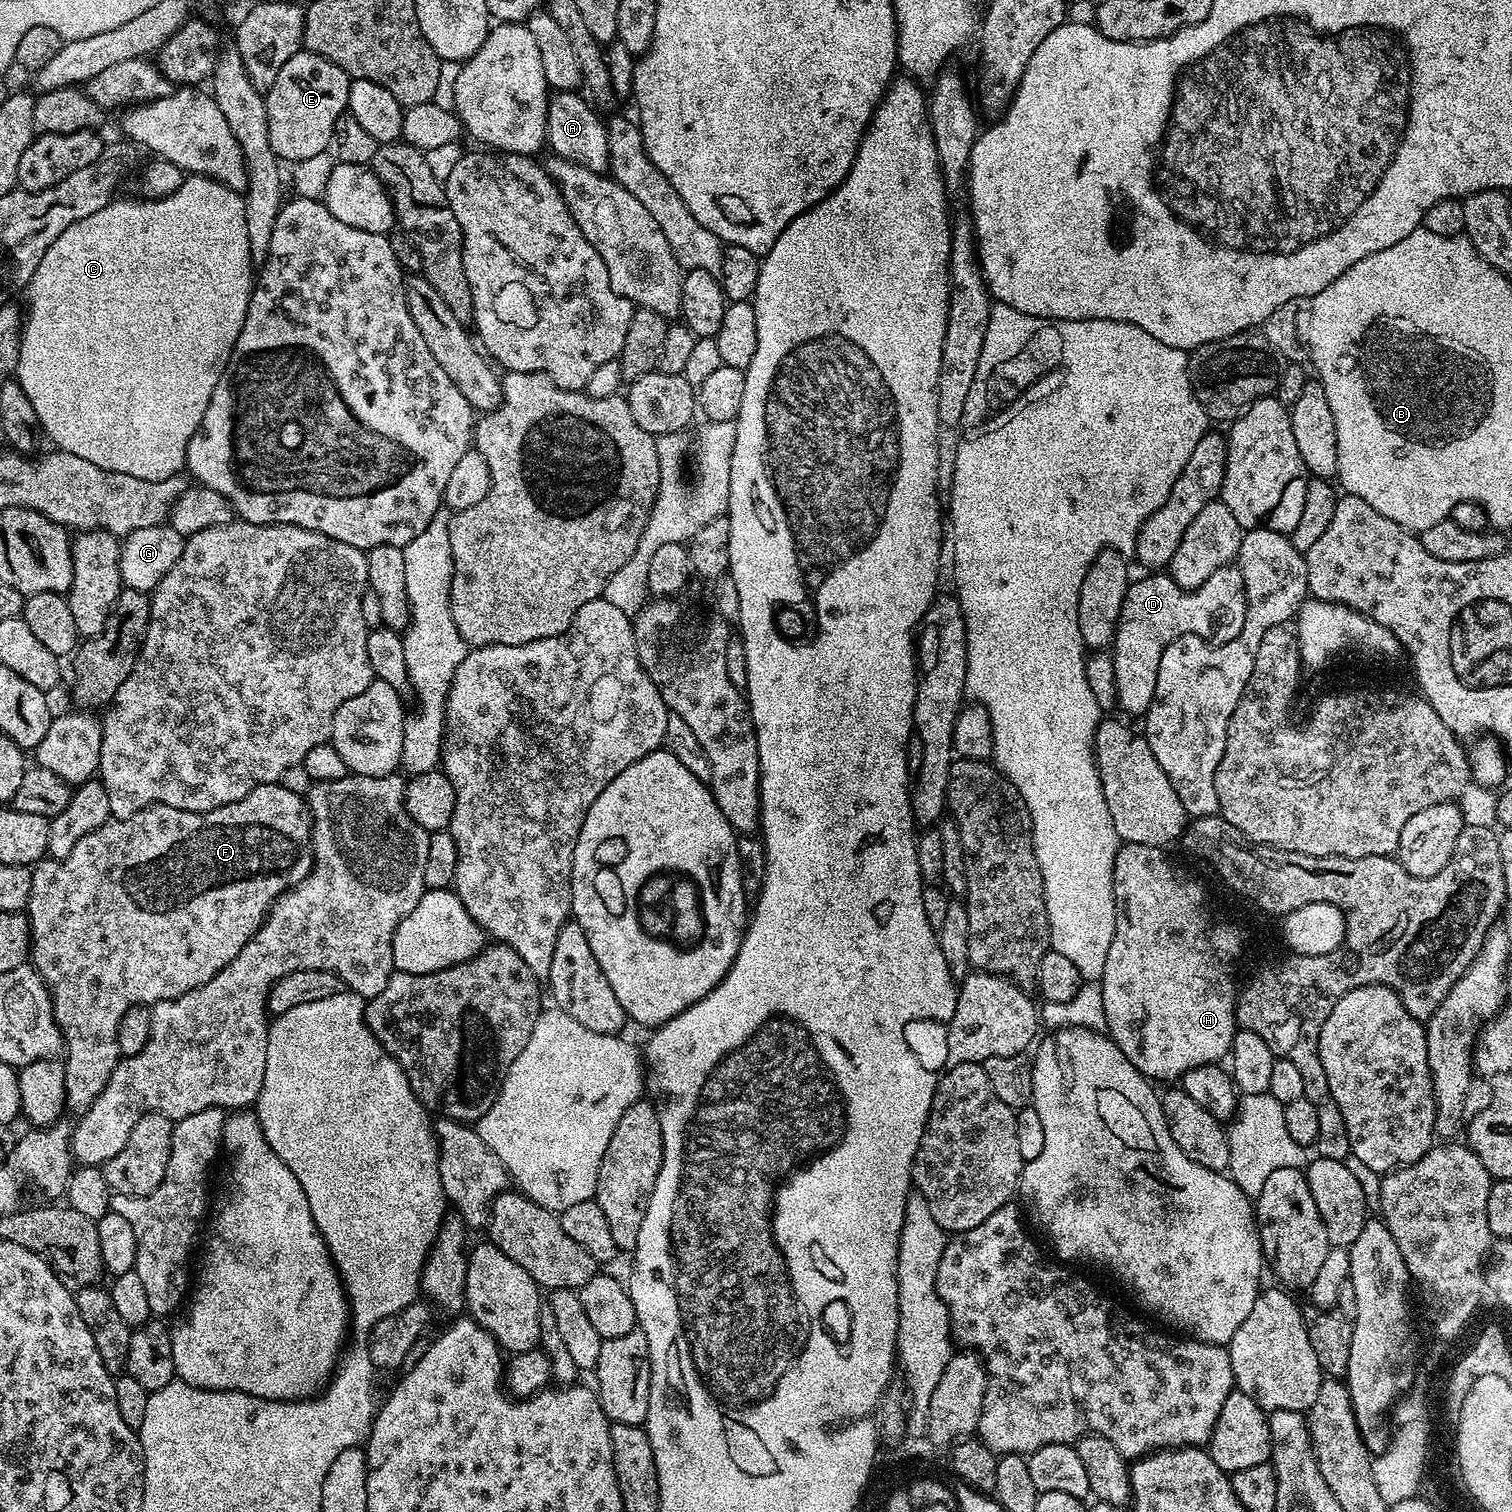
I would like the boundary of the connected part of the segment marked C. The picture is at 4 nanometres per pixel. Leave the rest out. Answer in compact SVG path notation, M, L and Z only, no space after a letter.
M188 174L181 179L174 194L139 199L113 200L105 208L98 210L98 214L90 214L90 218L82 218L82 222L74 222L74 226L66 226L66 230L58 234L54 246L46 250L26 289L28 312L26 308L14 379L22 386L26 398L30 398L30 406L34 406L34 414L38 414L38 422L45 437L49 441L52 439L56 443L53 445L59 451L78 454L78 458L86 458L86 462L94 462L94 466L107 472L161 480L177 475L185 467L184 459L190 438L194 438L206 414L206 406L210 406L214 386L218 386L218 378L222 378L230 362L230 354L238 342L238 334L242 334L254 287L254 263L246 232L244 197L241 193L227 188L217 180L211 180L209 176Z

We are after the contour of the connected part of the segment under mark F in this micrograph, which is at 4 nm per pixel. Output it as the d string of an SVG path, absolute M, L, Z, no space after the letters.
M283 783L263 784L254 790L250 790L250 794L246 794L246 798L238 798L238 802L230 802L226 806L218 806L209 812L191 812L190 810L178 810L174 806L166 806L165 804L152 804L149 808L143 808L130 818L125 820L117 820L109 818L98 830L94 830L90 834L86 834L86 838L82 838L82 842L78 842L78 846L74 846L74 850L70 850L70 854L66 854L66 858L61 860L53 860L45 858L32 868L32 881L30 882L30 898L26 915L28 925L32 927L32 951L30 953L31 967L44 980L44 985L48 987L48 992L52 995L52 1009L54 1010L54 1018L58 1022L60 1032L64 1035L64 1047L66 1051L63 1053L64 1062L64 1085L68 1091L67 1107L76 1111L76 1114L83 1114L91 1106L98 1094L102 1094L102 1090L106 1086L106 1082L110 1078L110 1074L114 1074L117 1064L120 1063L122 1057L118 1050L118 1026L122 1022L122 1018L132 1008L141 1006L151 1006L158 1000L173 1000L182 994L186 994L190 990L194 990L198 986L202 986L206 982L210 982L210 978L214 978L220 973L226 965L234 958L238 958L238 950L242 950L242 946L246 946L246 942L250 942L250 938L264 924L264 919L268 913L272 911L273 904L283 892L288 892L291 888L301 884L306 877L312 872L312 816L308 813L308 805L305 797L299 796L291 792L289 788L285 788Z

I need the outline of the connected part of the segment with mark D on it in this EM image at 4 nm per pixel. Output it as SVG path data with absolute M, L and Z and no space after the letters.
M1235 563L1214 570L1214 574L1210 574L1210 578L1206 578L1202 586L1190 589L1175 584L1171 575L1168 574L1144 575L1148 576L1142 577L1141 580L1133 579L1128 585L1114 641L1116 702L1119 711L1129 712L1136 718L1143 717L1154 698L1154 686L1158 682L1158 662L1162 658L1162 650L1166 650L1170 642L1183 636L1201 636L1203 640L1213 644L1225 644L1238 638L1246 622L1246 606L1248 605L1242 570Z

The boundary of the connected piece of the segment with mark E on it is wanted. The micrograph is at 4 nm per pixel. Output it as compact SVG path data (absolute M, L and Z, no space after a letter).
M301 50L278 70L274 86L266 94L266 122L273 153L281 161L297 162L329 151L334 122L345 115L348 107L350 78L334 62L318 54Z

